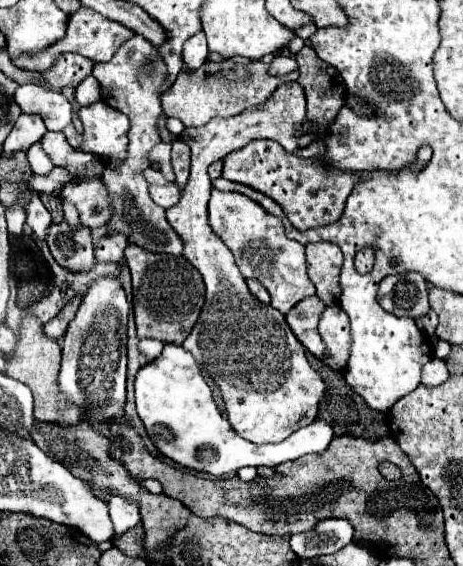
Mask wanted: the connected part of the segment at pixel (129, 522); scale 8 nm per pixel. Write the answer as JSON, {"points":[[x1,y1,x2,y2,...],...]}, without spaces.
{"points":[[111,495,107,499,107,507,109,507,109,515,115,527,115,537,119,539,125,531,129,531,131,527,135,527,139,523,139,507,119,495]]}

